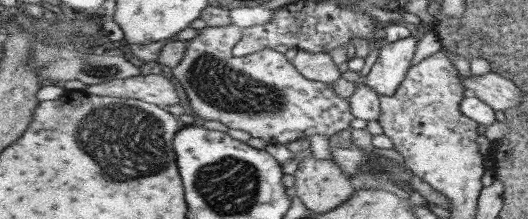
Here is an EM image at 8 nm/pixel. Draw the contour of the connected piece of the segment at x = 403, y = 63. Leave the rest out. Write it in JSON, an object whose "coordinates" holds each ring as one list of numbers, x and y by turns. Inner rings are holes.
{"coordinates":[[409,36,390,42,378,51,378,56,367,74,367,86,382,95,391,96,402,85,402,78,409,72,415,58,419,39]]}

